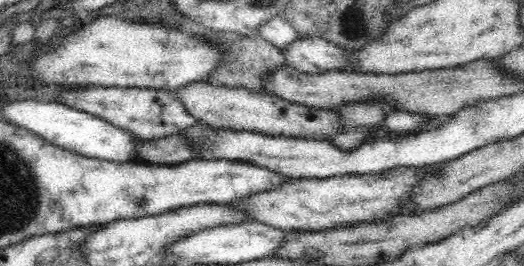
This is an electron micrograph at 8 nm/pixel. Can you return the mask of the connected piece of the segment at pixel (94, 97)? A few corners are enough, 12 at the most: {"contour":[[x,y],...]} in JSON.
{"contour":[[91,87],[61,102],[150,141],[199,120],[174,91]]}

